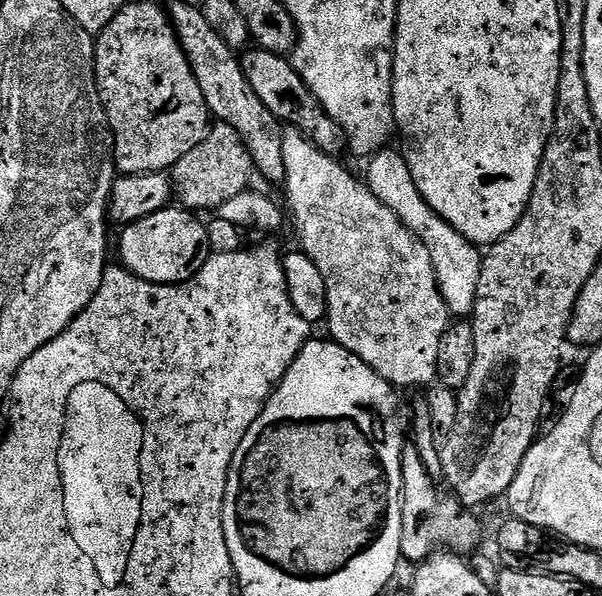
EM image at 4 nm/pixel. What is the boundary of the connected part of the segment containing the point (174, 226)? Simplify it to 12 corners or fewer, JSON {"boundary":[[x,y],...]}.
{"boundary":[[169,208],[123,227],[125,270],[159,286],[193,278],[208,227]]}

